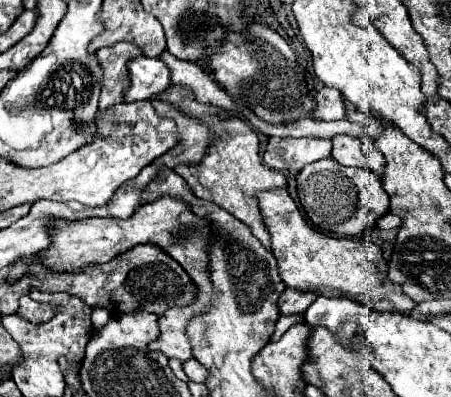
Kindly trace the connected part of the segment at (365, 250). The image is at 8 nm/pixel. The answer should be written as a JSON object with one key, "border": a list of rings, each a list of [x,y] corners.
{"border":[[[287,189],[265,191],[261,197],[261,213],[271,235],[275,249],[275,259],[279,265],[279,275],[283,283],[291,289],[315,295],[339,295],[353,301],[363,301],[375,311],[401,311],[411,313],[415,309],[413,299],[409,299],[401,287],[387,277],[387,263],[381,249],[367,239],[335,239],[321,235],[311,229],[301,217],[297,205],[289,197]]]}

